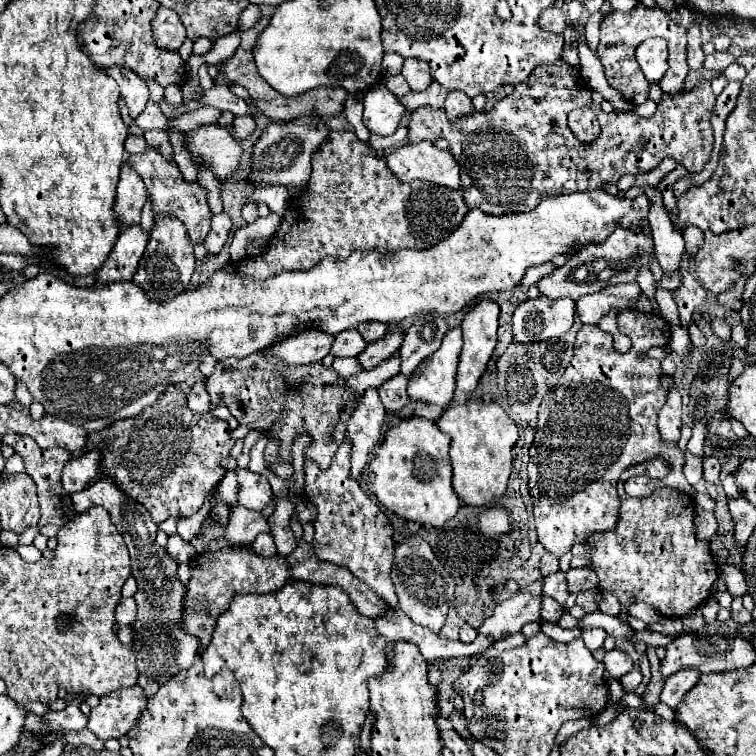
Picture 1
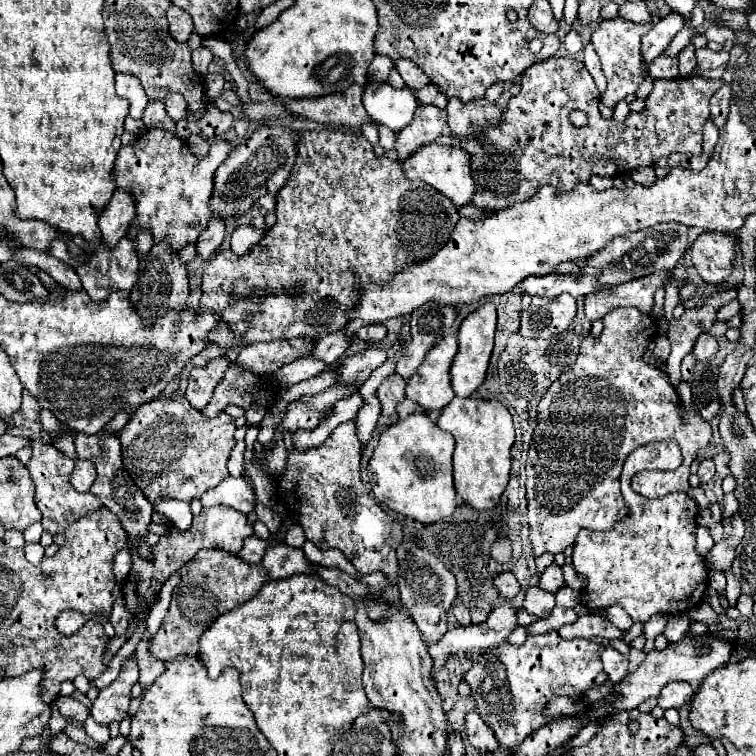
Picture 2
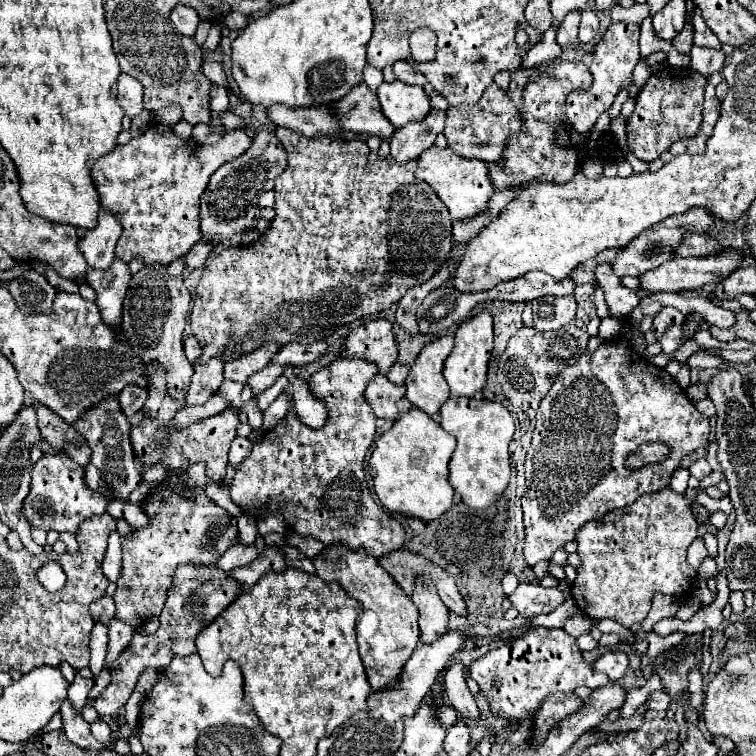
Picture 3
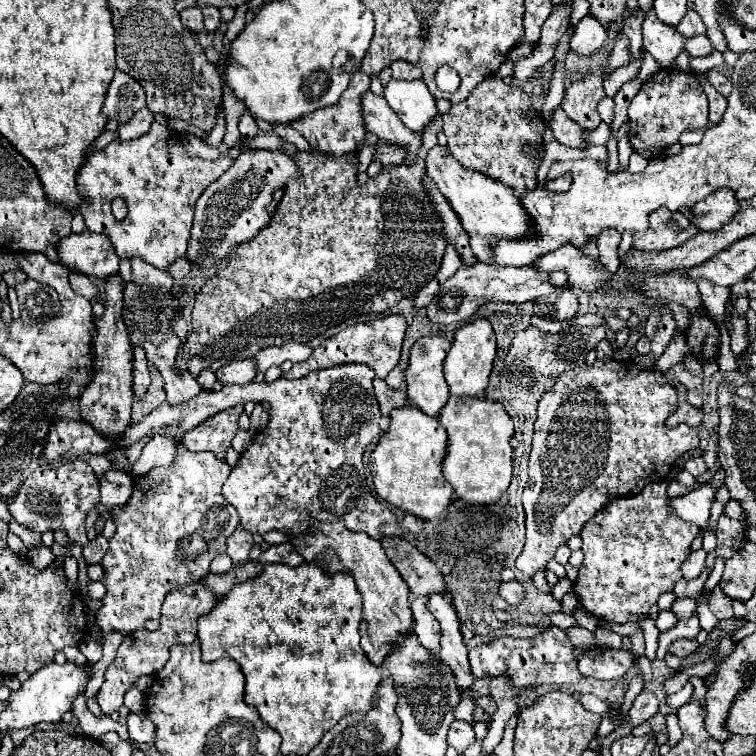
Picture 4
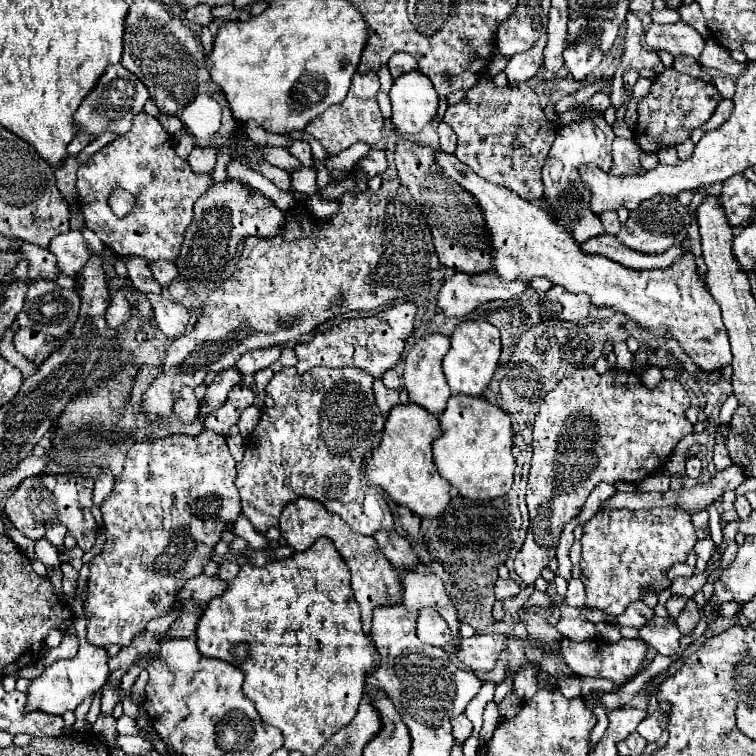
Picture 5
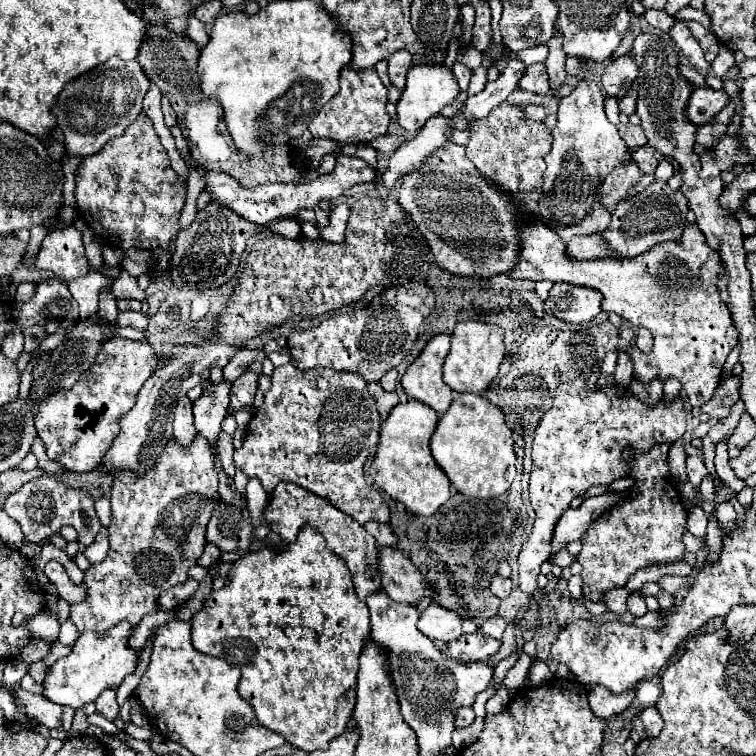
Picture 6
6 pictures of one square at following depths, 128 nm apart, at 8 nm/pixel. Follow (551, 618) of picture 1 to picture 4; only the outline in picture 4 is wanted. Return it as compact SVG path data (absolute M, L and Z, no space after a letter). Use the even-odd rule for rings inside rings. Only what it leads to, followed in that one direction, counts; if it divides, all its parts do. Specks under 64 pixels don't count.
M562 578L562 580L558 580L556 586L552 586L552 592L550 592L550 594L552 594L556 600L562 600L562 596L568 594L568 592L572 592L572 582L570 582L568 578ZM518 580L502 582L502 584L500 584L500 596L502 596L508 604L516 606L516 604L520 604L522 598L524 598L524 586L522 586Z

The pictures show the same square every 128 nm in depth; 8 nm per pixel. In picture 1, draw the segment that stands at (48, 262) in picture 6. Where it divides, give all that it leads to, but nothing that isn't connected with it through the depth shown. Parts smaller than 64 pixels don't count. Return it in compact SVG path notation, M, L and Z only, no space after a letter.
M124 162L122 172L120 172L120 182L118 182L116 206L114 206L122 226L130 226L130 224L138 224L140 222L140 212L142 212L142 206L144 206L146 198L148 198L148 192L144 188L144 182Z

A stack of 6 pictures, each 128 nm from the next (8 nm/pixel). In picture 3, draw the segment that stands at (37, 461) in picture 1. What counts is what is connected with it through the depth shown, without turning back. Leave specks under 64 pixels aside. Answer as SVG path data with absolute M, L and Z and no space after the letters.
M48 452L44 454L32 468L32 490L24 502L24 516L30 520L32 526L38 526L48 532L76 532L78 526L96 514L104 514L108 500L90 490L84 484L84 468L78 466L64 452Z

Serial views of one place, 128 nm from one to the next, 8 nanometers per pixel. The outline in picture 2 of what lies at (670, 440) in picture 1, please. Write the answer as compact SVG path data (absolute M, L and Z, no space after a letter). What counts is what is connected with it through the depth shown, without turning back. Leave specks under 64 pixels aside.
M736 290L716 292L706 300L704 308L684 310L682 318L670 322L666 334L670 338L672 352L670 352L670 358L666 360L666 374L668 374L668 380L670 380L670 384L674 388L682 382L682 378L680 378L680 362L682 362L682 358L692 352L694 340L698 338L698 334L710 330L710 326L716 320L716 310L722 304L726 304L726 302L730 302L734 298L736 298Z

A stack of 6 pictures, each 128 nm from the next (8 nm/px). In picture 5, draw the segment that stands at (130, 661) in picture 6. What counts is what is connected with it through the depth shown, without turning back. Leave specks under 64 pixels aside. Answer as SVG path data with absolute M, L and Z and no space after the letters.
M80 638L80 650L78 656L72 660L56 660L50 666L46 666L46 670L30 682L28 690L26 690L26 712L34 712L40 710L44 714L54 714L54 716L62 716L68 710L76 710L76 706L86 698L96 694L104 682L108 680L108 654L104 648L96 648L92 644L88 644L86 638Z

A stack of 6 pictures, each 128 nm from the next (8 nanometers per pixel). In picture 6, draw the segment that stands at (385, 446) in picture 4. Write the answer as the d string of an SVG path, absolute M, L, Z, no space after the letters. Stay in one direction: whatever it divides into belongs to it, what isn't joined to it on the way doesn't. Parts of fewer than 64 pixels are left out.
M418 400L400 402L392 408L380 428L378 452L370 466L372 480L416 516L432 516L450 498L450 480L434 462L428 446L436 424L438 414L426 404L420 404Z

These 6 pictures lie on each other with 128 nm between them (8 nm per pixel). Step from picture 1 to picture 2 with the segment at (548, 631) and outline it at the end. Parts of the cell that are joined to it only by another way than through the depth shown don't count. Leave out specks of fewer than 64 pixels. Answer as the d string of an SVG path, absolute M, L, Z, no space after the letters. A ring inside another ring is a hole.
M686 612L684 614L672 614L672 616L668 616L668 624L666 624L662 634L668 642L678 642L688 632L688 628L690 628L690 618ZM584 614L580 616L574 624L568 626L560 626L558 634L564 640L574 640L574 638L606 638L606 640L622 640L624 632L620 628L616 628L610 620L596 616L596 614Z

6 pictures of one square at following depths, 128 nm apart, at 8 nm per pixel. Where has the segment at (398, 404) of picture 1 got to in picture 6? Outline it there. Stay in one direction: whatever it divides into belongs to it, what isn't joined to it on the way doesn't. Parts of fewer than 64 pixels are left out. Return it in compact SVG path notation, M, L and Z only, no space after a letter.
M370 382L368 384L368 392L374 396L378 412L380 412L382 418L386 418L390 414L390 410L400 402L400 398L398 398L396 392L386 392L378 382Z

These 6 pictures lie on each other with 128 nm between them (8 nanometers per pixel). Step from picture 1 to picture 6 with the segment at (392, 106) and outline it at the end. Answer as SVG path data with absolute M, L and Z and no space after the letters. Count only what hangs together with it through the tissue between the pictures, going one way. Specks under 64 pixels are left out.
M430 64L412 66L406 76L406 88L396 104L400 126L408 132L420 130L428 118L436 116L444 106L452 104L458 92L460 92L460 88L456 84L456 78L452 76L452 70L448 70L444 66L430 66Z

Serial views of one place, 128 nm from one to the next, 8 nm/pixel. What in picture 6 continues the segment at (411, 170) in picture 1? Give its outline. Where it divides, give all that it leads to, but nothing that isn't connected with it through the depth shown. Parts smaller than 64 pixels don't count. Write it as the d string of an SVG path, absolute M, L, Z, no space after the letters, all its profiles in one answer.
M536 214L532 224L520 232L520 260L508 276L528 280L566 282L574 286L594 288L602 294L602 310L616 312L634 326L644 326L654 336L650 354L638 348L628 350L634 362L634 378L642 384L652 380L678 378L686 402L702 406L718 388L722 366L730 350L738 343L739 332L730 318L728 308L716 292L716 278L722 272L720 258L708 248L700 228L688 224L678 240L660 244L632 260L572 260L566 254L566 244L550 230Z

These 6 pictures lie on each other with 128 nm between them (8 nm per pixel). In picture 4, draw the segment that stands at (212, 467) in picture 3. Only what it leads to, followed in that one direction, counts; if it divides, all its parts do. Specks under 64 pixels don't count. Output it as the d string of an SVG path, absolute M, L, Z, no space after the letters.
M228 408L216 416L210 416L196 428L188 430L184 434L182 444L192 452L210 450L216 454L216 458L226 460L226 450L230 448L230 442L232 442L234 434L238 432L238 418L240 418L240 414L232 412L232 408Z

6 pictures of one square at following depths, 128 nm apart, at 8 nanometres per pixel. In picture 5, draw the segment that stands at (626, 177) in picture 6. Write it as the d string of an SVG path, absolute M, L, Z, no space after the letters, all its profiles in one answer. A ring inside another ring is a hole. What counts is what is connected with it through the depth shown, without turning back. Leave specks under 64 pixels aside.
M616 138L612 144L614 164L610 168L612 176L631 176L639 171L641 150L636 140ZM604 212L604 214L600 216L600 220L602 220L602 224L604 224L604 232L606 232L606 234L616 236L616 234L620 232L620 220L618 220L618 214L616 214L616 212Z

